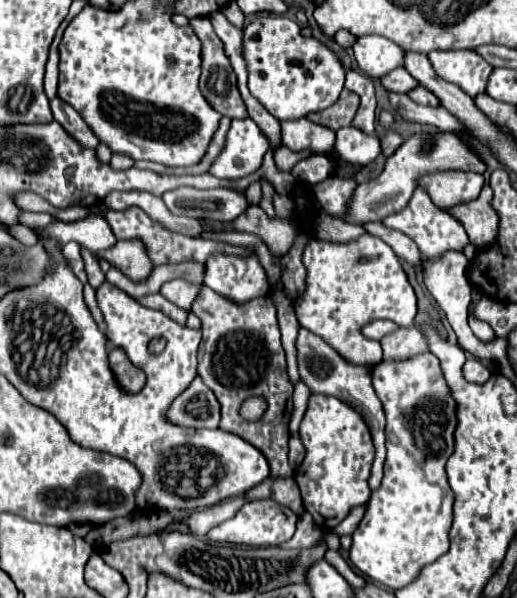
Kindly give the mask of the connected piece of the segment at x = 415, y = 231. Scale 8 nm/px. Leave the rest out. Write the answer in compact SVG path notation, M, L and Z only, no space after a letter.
M423 188L415 190L415 194L413 194L413 198L411 198L411 202L409 202L407 208L403 208L401 212L385 216L383 224L387 228L399 230L399 232L407 234L409 238L413 238L417 242L417 246L421 248L421 252L427 258L431 258L431 260L435 260L437 256L445 256L445 252L451 252L451 250L453 252L463 252L471 244L471 240L469 240L463 224L455 216L451 216L445 210L437 208Z

